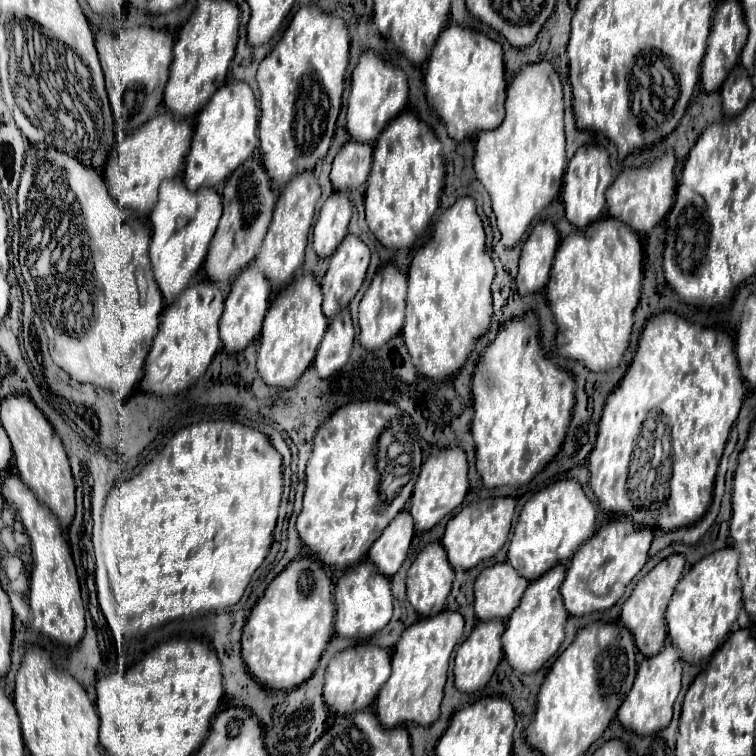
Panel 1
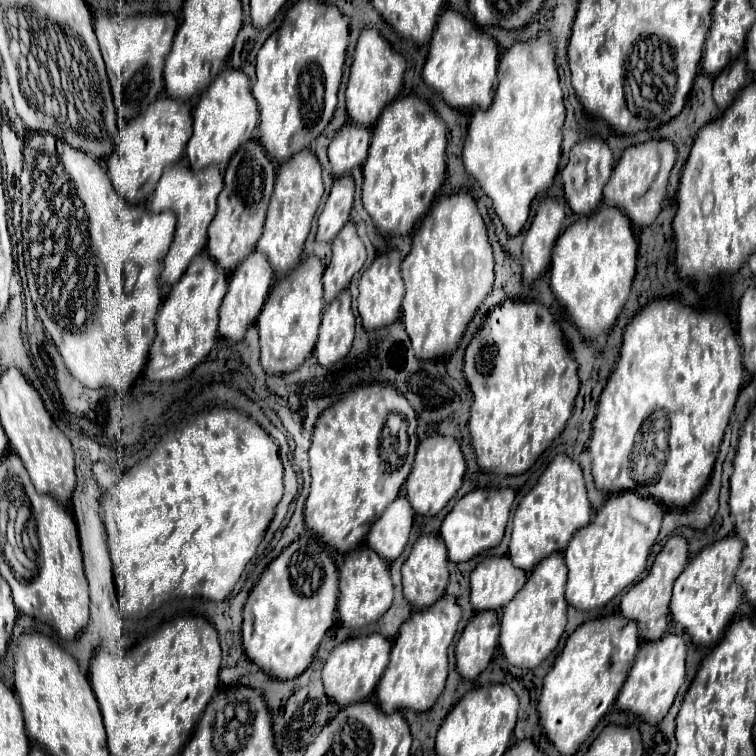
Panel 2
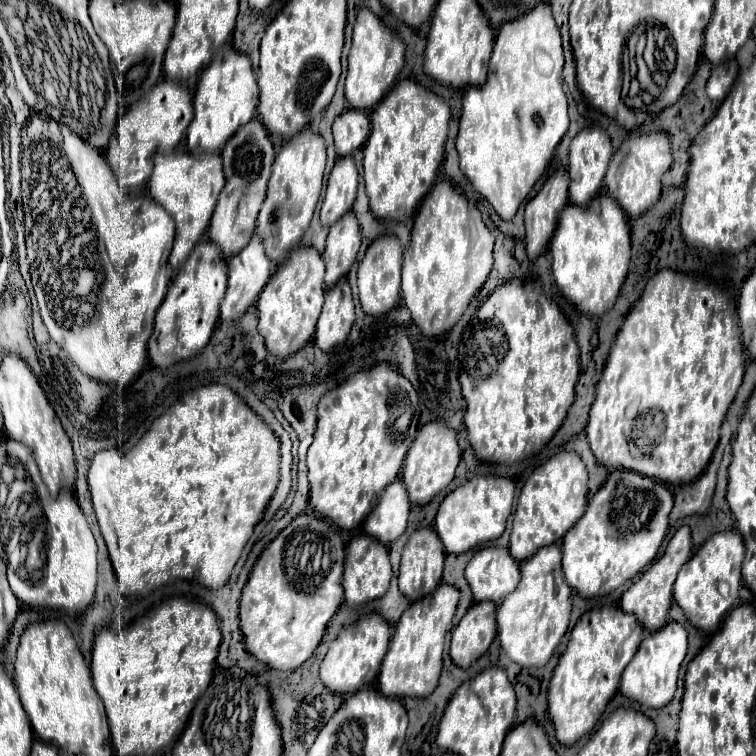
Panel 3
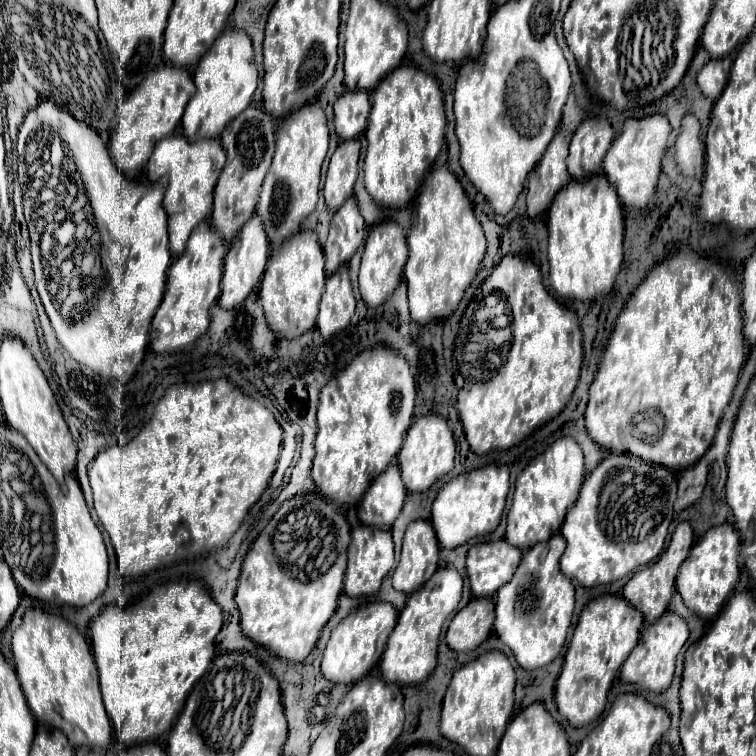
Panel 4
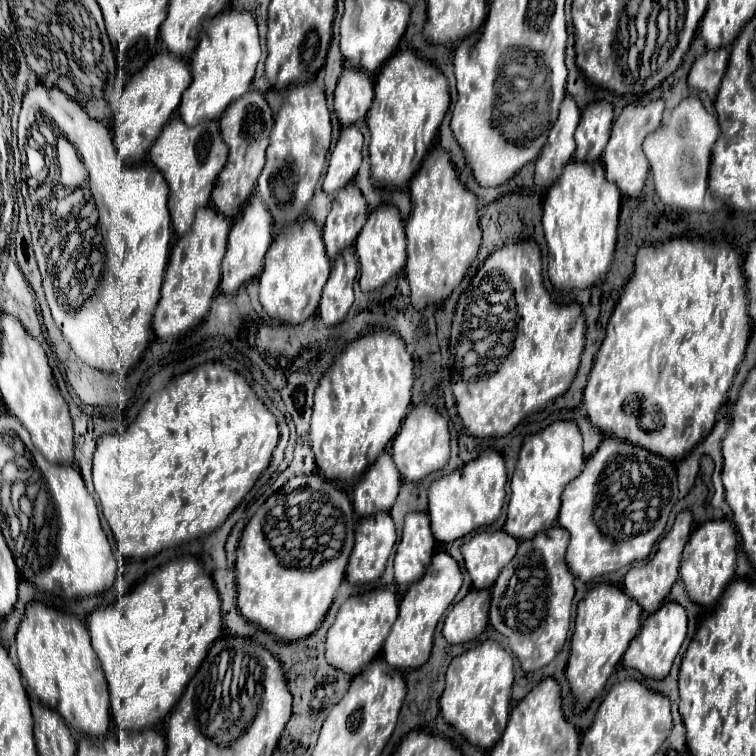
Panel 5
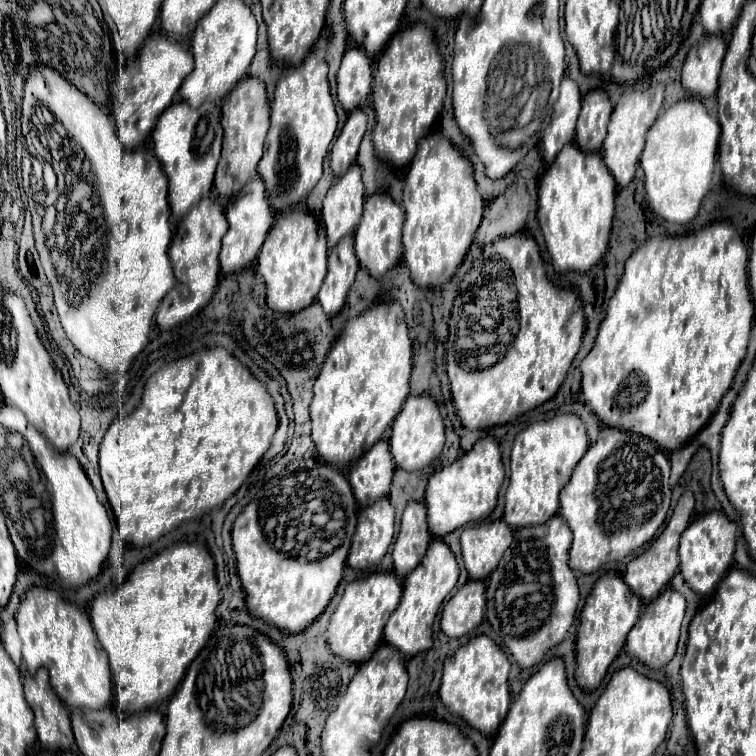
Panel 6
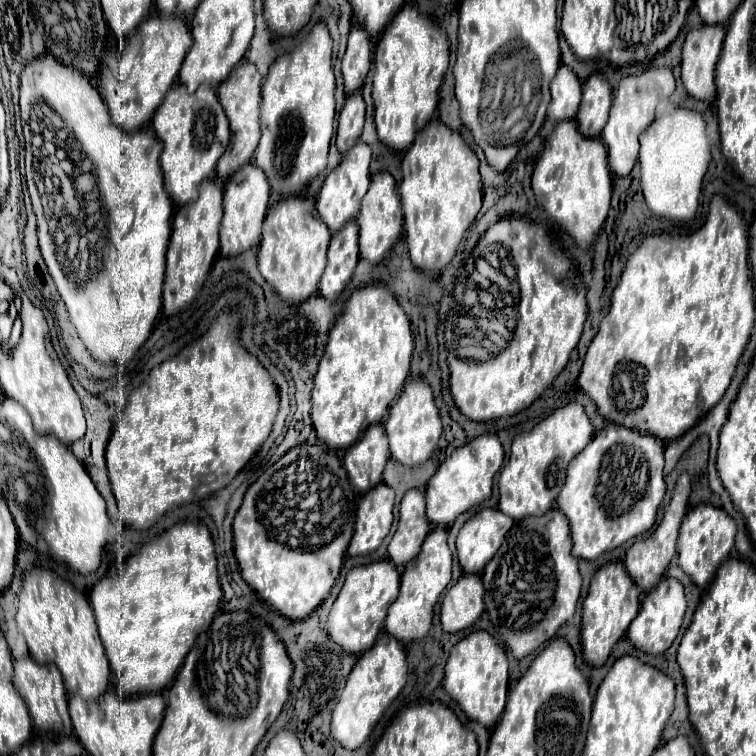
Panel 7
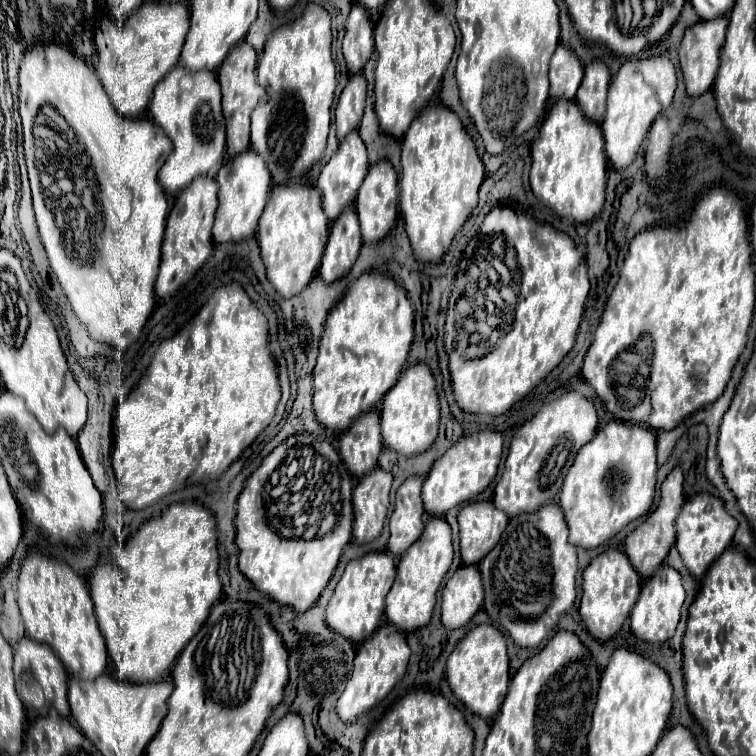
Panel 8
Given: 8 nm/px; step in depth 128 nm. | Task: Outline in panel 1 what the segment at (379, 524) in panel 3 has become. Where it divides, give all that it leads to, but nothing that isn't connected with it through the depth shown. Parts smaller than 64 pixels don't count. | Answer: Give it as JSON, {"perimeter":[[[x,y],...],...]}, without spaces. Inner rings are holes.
{"perimeter":[[[402,510],[372,544],[372,548],[368,550],[368,558],[380,568],[380,572],[384,572],[384,576],[392,576],[406,560],[412,536],[414,520],[408,510]]]}

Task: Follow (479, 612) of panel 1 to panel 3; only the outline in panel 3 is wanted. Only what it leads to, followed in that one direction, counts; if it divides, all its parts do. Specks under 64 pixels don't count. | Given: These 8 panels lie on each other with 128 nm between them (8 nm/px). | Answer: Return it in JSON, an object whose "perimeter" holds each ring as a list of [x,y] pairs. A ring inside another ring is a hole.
{"perimeter":[[[482,548],[466,566],[466,580],[472,588],[474,602],[500,600],[516,588],[520,580],[520,564],[510,556],[508,548]]]}

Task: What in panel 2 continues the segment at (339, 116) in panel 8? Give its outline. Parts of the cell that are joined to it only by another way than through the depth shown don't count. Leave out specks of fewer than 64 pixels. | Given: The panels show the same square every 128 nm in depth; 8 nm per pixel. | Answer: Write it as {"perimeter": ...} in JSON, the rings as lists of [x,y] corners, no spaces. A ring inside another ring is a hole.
{"perimeter":[[[340,176],[328,194],[322,214],[318,216],[318,240],[332,242],[340,228],[350,220],[354,200],[354,180],[352,176]]]}

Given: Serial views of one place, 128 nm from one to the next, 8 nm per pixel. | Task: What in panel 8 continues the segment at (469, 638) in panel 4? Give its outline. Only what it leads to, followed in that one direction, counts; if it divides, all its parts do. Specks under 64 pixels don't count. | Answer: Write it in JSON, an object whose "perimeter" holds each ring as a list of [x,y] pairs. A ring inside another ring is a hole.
{"perimeter":[[[474,564],[460,566],[442,590],[442,624],[460,628],[482,608],[484,590],[480,570]]]}

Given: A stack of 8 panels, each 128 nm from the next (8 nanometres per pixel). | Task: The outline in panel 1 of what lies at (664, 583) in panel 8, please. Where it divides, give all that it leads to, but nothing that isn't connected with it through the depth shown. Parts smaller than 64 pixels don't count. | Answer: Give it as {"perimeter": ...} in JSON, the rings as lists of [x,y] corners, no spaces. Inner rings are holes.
{"perimeter":[[[666,644],[662,652],[658,652],[656,656],[644,658],[640,662],[634,686],[628,692],[628,696],[624,698],[624,702],[616,714],[620,724],[636,734],[642,734],[642,736],[654,734],[660,728],[664,728],[672,720],[672,706],[674,706],[674,700],[680,692],[680,682],[682,682],[680,652],[672,644]]]}

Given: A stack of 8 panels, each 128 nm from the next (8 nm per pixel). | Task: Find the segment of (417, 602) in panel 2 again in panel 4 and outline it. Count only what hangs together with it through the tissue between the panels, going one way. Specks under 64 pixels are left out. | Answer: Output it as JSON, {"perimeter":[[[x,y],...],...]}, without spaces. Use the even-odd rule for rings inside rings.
{"perimeter":[[[428,520],[410,522],[402,542],[400,562],[392,574],[394,588],[410,594],[428,582],[438,568],[438,550],[440,544],[432,524]]]}

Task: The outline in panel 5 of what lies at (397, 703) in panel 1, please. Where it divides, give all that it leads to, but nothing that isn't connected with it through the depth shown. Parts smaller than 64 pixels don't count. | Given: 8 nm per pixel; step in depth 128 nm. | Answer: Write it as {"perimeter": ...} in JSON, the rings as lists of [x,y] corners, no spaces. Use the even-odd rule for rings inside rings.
{"perimeter":[[[438,550],[432,556],[432,564],[426,568],[424,576],[420,580],[416,580],[414,584],[410,584],[410,588],[406,590],[406,594],[400,602],[398,618],[384,642],[384,660],[392,668],[398,668],[398,670],[418,668],[428,660],[430,650],[432,650],[434,628],[436,628],[440,616],[446,612],[446,608],[456,598],[460,586],[462,586],[462,572],[460,572],[456,560],[448,552]]]}

